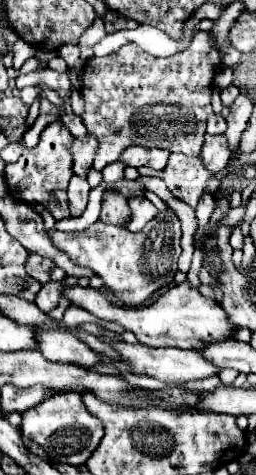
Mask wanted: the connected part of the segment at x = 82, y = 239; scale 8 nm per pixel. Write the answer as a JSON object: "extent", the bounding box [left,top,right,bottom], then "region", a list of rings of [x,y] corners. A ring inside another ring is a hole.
{"extent":[50,207,182,307],"region":[[[166,207],[166,211],[160,211],[138,233],[132,233],[126,227],[108,225],[104,221],[96,221],[92,227],[80,233],[62,233],[56,229],[50,231],[50,237],[56,247],[66,251],[76,265],[90,267],[98,277],[102,277],[106,287],[114,291],[114,295],[128,307],[142,305],[154,291],[174,281],[174,275],[178,271],[176,261],[182,253],[180,235],[180,219],[170,207]],[[146,255],[150,255],[150,263],[144,263]]]}

